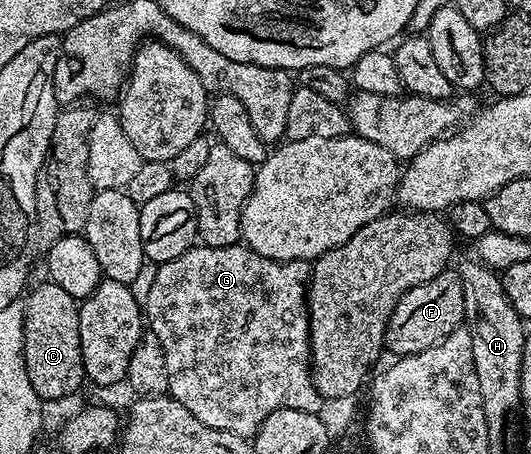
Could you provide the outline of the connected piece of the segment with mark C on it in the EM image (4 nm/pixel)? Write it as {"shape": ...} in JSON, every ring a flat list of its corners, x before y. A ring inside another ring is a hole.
{"shape":[[43,281,39,287,32,287,30,296,29,291,25,296,22,313,22,356,28,381,43,401,66,399,76,394,86,379,80,345,80,303,55,283]]}

